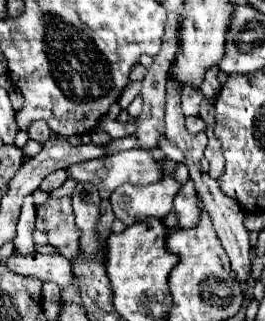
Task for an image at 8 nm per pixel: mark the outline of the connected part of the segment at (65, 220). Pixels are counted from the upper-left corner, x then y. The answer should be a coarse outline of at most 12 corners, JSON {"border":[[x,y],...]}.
{"border":[[51,197],[37,207],[37,229],[73,261],[79,231],[71,197]]}

